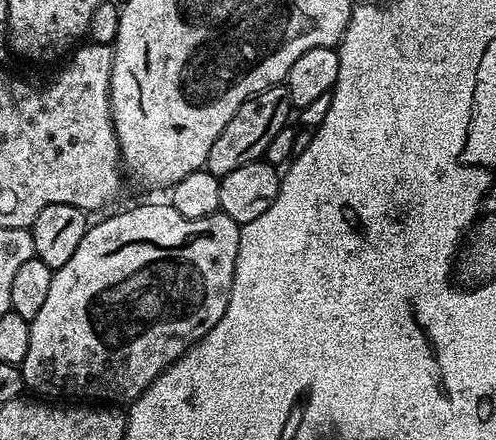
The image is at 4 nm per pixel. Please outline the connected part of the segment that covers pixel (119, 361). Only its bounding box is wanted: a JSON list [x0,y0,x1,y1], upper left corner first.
[22,202,239,402]

